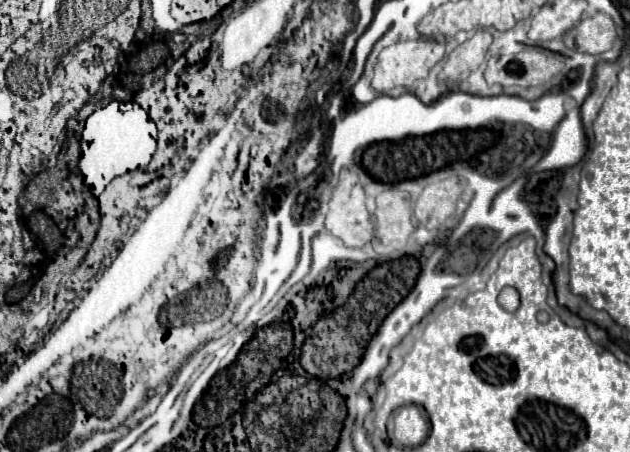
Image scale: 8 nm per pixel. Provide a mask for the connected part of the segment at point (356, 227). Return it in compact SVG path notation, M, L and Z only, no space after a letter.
M359 183L353 189L335 189L333 199L329 201L325 227L349 247L363 247L373 239L375 229L371 215L365 209L365 193Z

